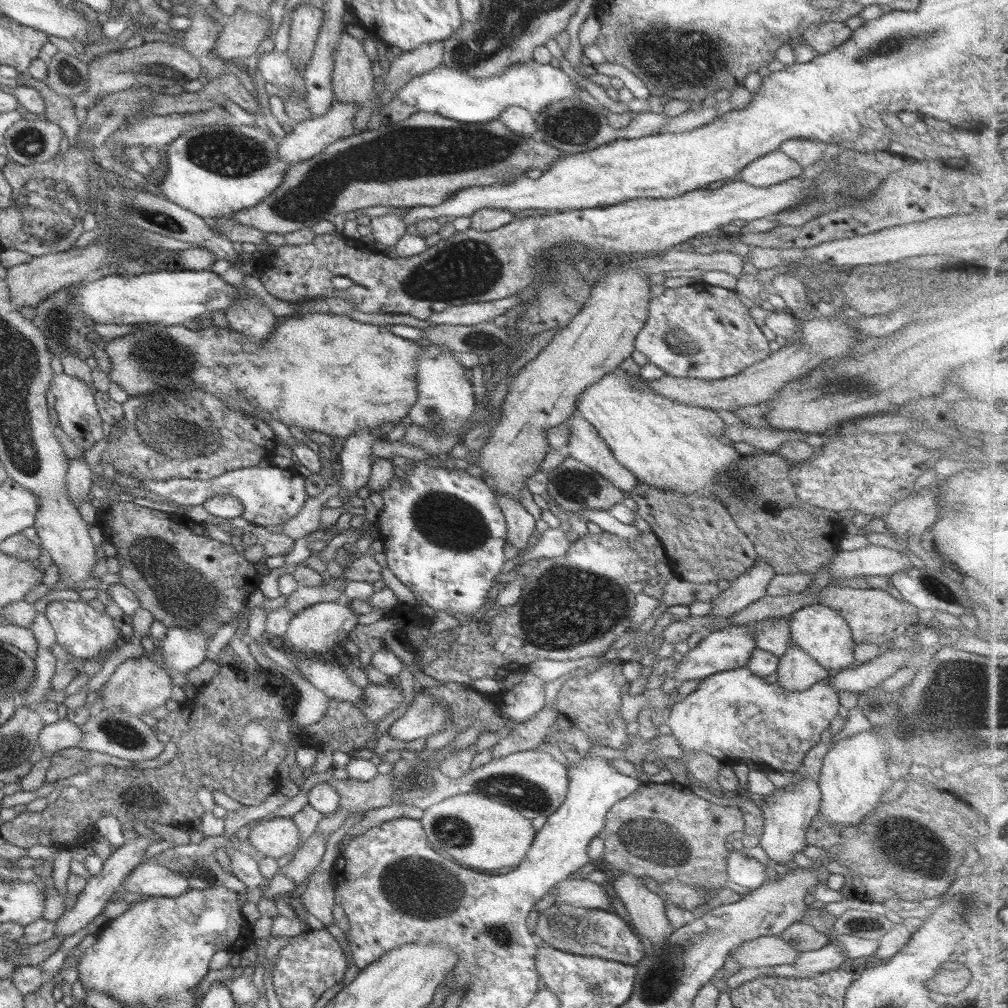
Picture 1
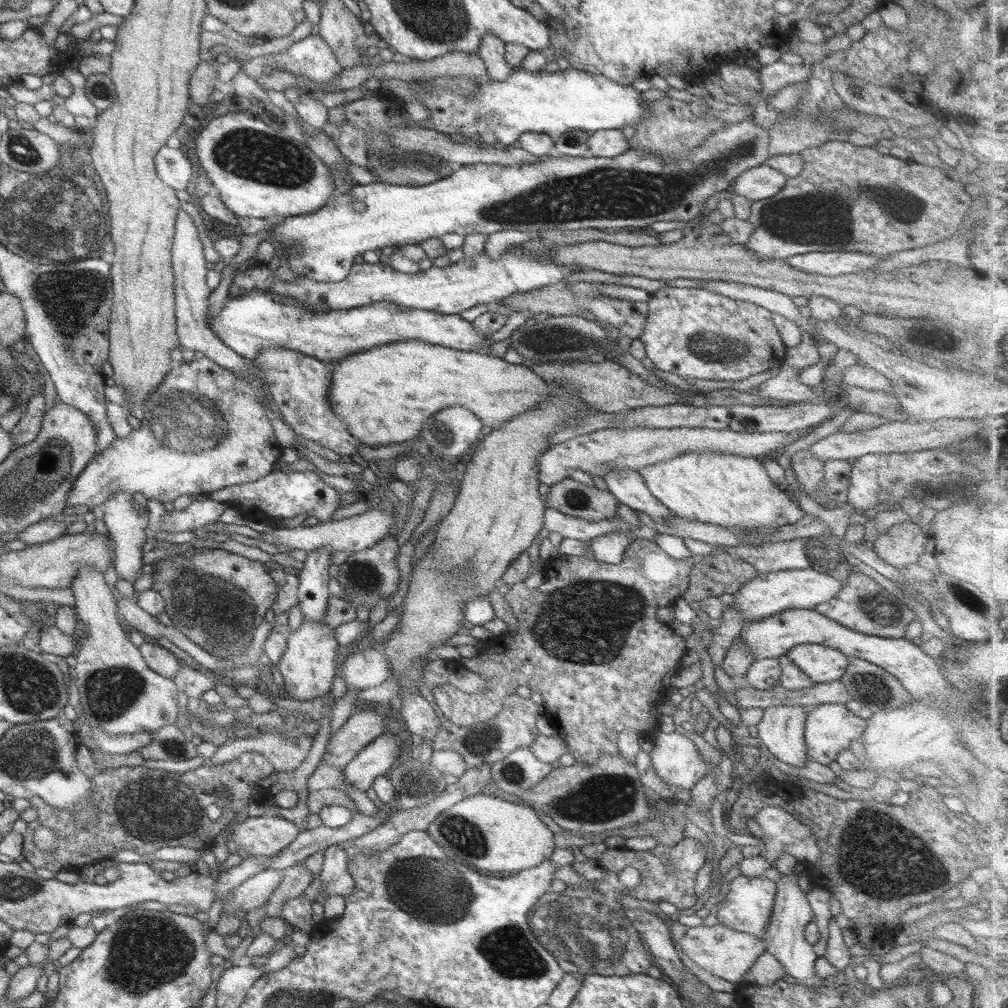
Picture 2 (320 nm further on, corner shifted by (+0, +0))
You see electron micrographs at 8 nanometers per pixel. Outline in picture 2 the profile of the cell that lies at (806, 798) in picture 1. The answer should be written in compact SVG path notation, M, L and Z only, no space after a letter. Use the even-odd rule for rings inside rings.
M792 872L790 876L778 874L777 881L774 882L775 897L773 897L770 919L761 940L764 943L764 952L779 962L785 971L784 974L807 988L820 988L823 980L815 975L813 969L817 955L804 937L804 926L813 920L812 910L805 899L805 893L801 892L797 885L798 878L796 872Z

